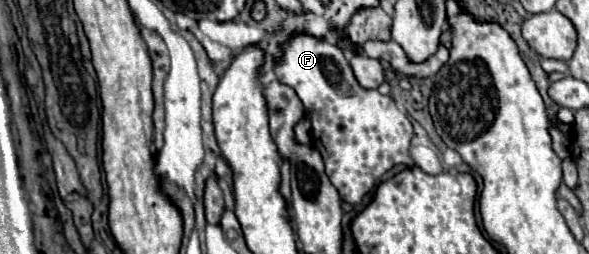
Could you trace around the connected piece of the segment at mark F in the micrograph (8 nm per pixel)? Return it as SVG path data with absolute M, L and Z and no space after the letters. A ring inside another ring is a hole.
M293 31L285 43L279 43L279 49L281 57L275 59L275 75L281 83L293 87L303 101L311 121L313 145L321 151L327 177L339 191L343 203L361 203L379 177L393 165L413 165L409 157L413 137L411 121L397 109L389 95L359 85L337 45L325 37Z

